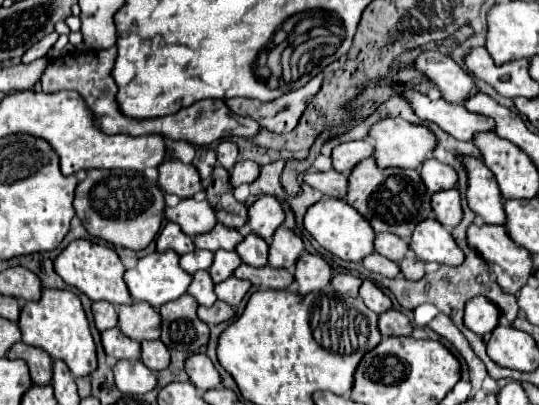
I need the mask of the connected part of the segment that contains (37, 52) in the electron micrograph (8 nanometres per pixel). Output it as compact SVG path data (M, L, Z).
M57 32L47 34L43 40L39 40L37 44L33 44L33 46L23 54L21 62L23 62L23 64L29 64L29 62L33 62L33 60L37 60L37 58L43 58L43 56L47 54L47 50L57 42L57 38L59 38Z

